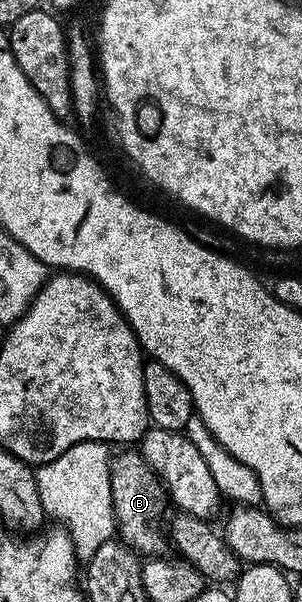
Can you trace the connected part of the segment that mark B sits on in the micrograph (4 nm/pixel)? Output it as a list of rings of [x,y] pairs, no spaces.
[[[121,450],[109,461],[111,476],[111,498],[113,499],[113,513],[117,519],[116,535],[121,543],[145,558],[157,558],[167,548],[167,532],[163,527],[167,493],[164,484],[153,471],[153,467],[143,459],[140,451]]]

